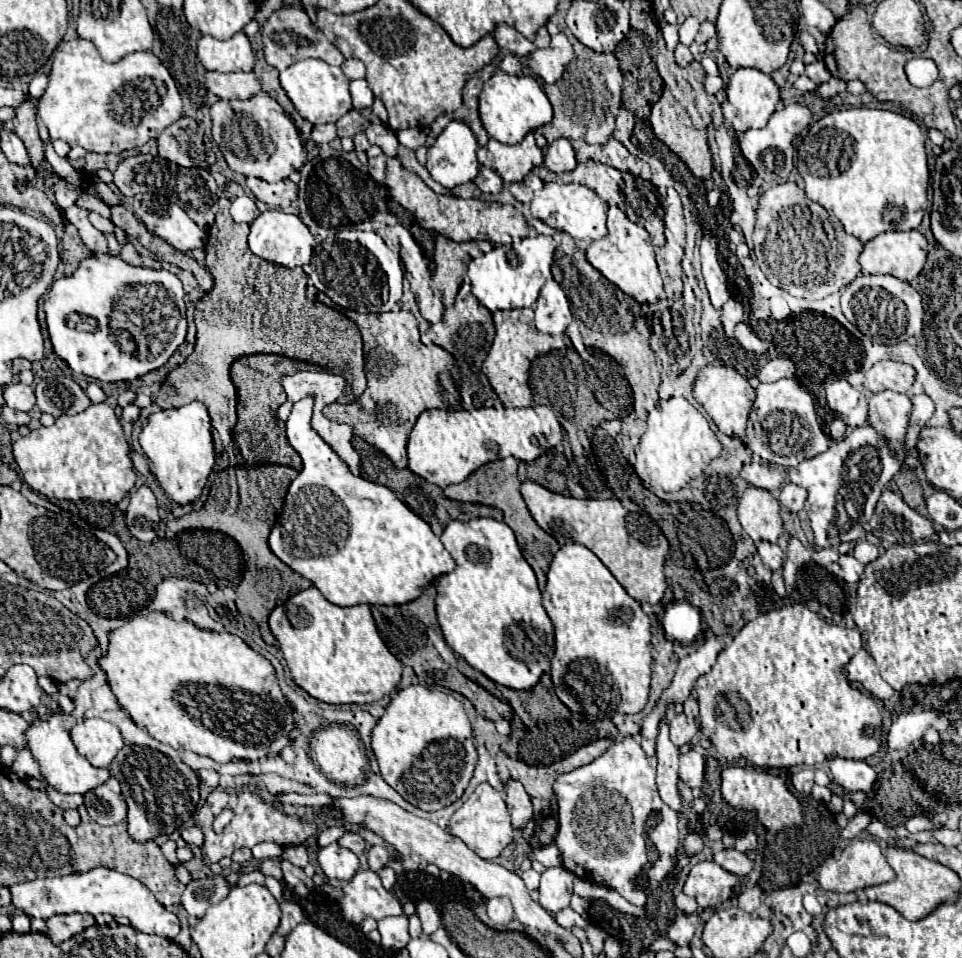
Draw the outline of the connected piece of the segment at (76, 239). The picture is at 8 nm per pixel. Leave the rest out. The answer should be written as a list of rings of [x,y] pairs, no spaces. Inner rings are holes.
[[[71,223],[66,225],[64,230],[64,238],[62,238],[62,262],[66,266],[66,276],[72,276],[74,270],[78,268],[78,264],[90,256],[90,250],[86,248],[86,244],[82,242],[82,238],[78,236],[76,226]]]

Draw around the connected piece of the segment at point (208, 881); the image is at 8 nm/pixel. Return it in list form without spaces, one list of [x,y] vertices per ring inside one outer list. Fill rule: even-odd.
[[[224,874],[218,876],[202,876],[192,880],[186,890],[182,892],[182,906],[190,916],[202,918],[206,908],[218,904],[222,898],[228,896],[232,886],[228,886]]]

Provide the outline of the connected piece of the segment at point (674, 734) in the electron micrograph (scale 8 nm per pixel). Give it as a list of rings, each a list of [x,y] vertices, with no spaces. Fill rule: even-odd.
[[[678,714],[670,720],[670,740],[676,746],[688,744],[698,734],[698,724],[690,722],[684,714]]]

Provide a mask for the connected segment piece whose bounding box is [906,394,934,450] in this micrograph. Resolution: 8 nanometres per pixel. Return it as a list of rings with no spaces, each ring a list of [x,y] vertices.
[[[912,394],[910,400],[914,400],[914,408],[910,414],[910,430],[906,434],[906,450],[912,450],[916,446],[920,430],[934,414],[934,402],[926,394]]]

